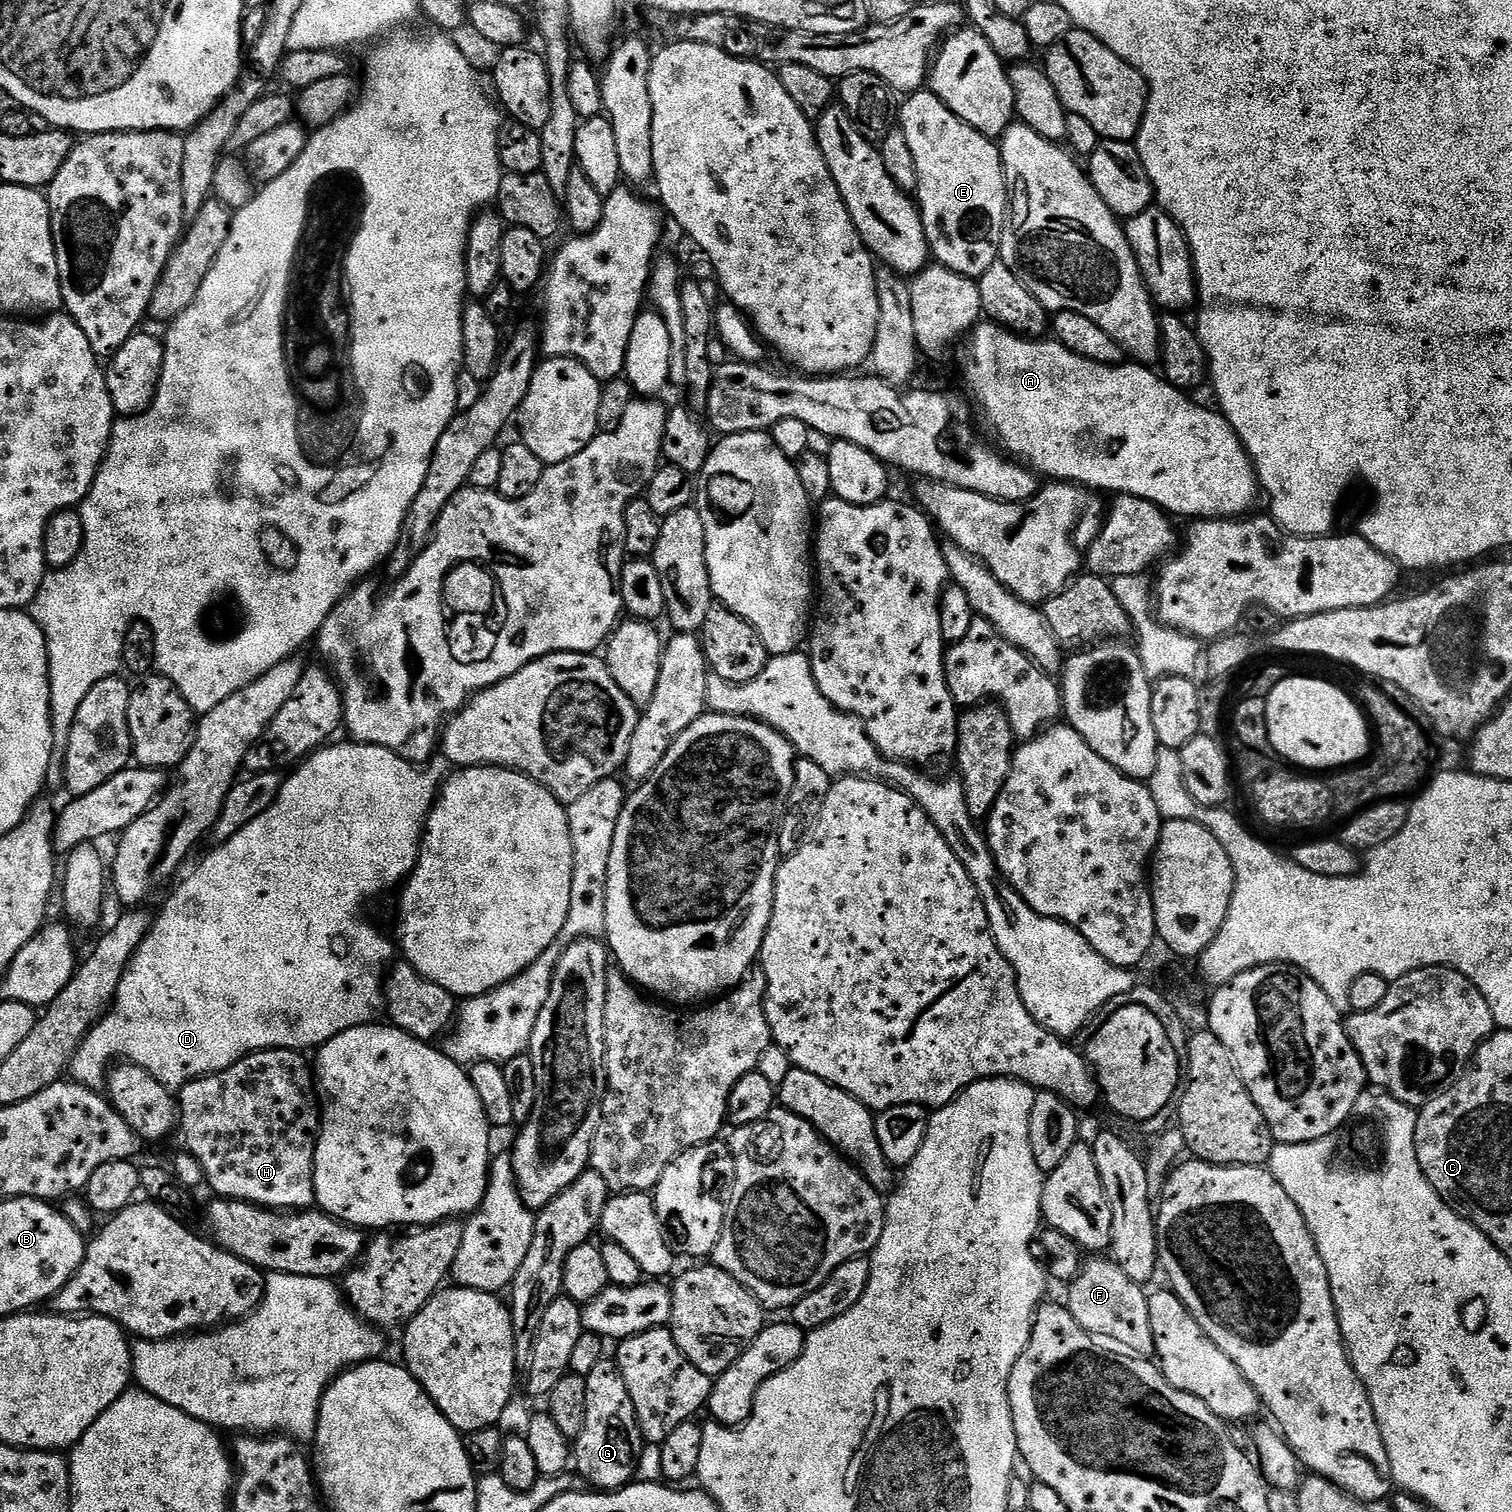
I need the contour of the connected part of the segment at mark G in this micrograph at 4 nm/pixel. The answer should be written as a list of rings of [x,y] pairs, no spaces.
[[[615,1359],[600,1360],[584,1376],[586,1382],[586,1426],[582,1426],[582,1434],[574,1442],[574,1468],[579,1479],[585,1485],[596,1490],[614,1492],[617,1488],[626,1488],[636,1480],[636,1463],[644,1453],[646,1443],[640,1433],[640,1423],[634,1410],[634,1402],[630,1402],[630,1390],[626,1390],[626,1381],[618,1370]]]

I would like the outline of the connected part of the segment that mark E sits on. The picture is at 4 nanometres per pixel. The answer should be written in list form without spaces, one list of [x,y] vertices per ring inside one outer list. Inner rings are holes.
[[[921,90],[911,93],[905,100],[908,101],[906,101],[901,108],[898,108],[898,120],[900,116],[898,128],[899,131],[904,133],[906,146],[910,148],[910,154],[914,156],[914,166],[918,174],[918,182],[916,183],[914,196],[918,201],[920,220],[924,224],[924,233],[928,239],[928,247],[931,255],[934,257],[935,263],[945,264],[950,270],[954,270],[963,276],[978,278],[983,272],[990,270],[992,264],[997,263],[1000,254],[1000,234],[1004,230],[1006,213],[1008,212],[1008,187],[1004,181],[1004,167],[1000,161],[999,147],[997,147],[989,137],[983,136],[981,132],[974,130],[969,124],[958,119],[931,90]]]

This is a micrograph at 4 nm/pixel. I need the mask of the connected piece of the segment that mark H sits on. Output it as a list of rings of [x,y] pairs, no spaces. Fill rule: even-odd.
[[[268,1048],[265,1052],[255,1052],[249,1056],[245,1056],[236,1061],[234,1066],[230,1066],[226,1070],[221,1072],[216,1072],[212,1076],[202,1076],[199,1080],[192,1080],[189,1084],[184,1085],[183,1088],[179,1089],[178,1092],[178,1136],[180,1132],[180,1140],[184,1145],[182,1145],[183,1151],[188,1152],[193,1155],[194,1158],[201,1163],[204,1167],[204,1179],[206,1181],[207,1187],[212,1187],[217,1197],[226,1200],[244,1200],[248,1204],[259,1204],[262,1208],[274,1208],[277,1210],[308,1210],[316,1204],[316,1191],[314,1190],[314,1162],[316,1161],[316,1138],[320,1130],[320,1114],[321,1109],[318,1107],[318,1092],[314,1087],[314,1072],[308,1069],[308,1064],[303,1060],[301,1053],[299,1051],[290,1048]]]

